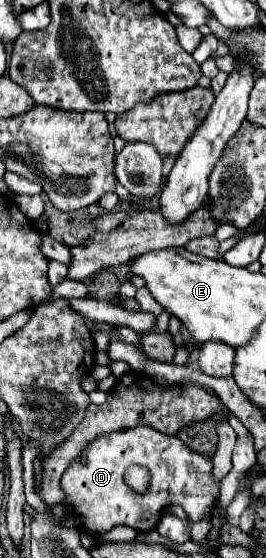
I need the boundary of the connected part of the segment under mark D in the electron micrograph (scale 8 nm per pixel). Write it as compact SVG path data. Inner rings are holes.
M136 426L124 432L114 432L94 438L84 446L82 454L70 462L62 480L66 494L64 506L90 536L110 532L114 526L130 526L138 532L152 530L164 508L172 502L180 504L192 522L198 522L206 512L212 512L218 498L218 482L212 478L212 460L192 452L180 438L162 434L150 426ZM132 464L144 466L152 474L148 492L138 494L124 482L124 470Z

